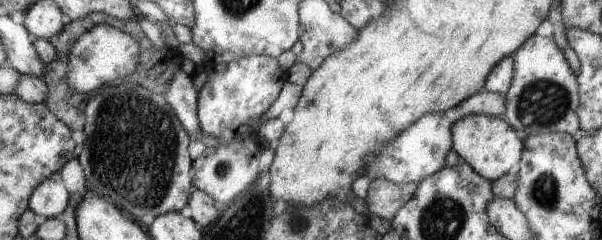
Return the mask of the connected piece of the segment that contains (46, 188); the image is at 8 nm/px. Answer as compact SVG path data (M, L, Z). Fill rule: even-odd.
M59 171L34 189L29 209L36 215L51 219L54 216L62 216L62 212L68 208L68 202L70 193L66 190Z

